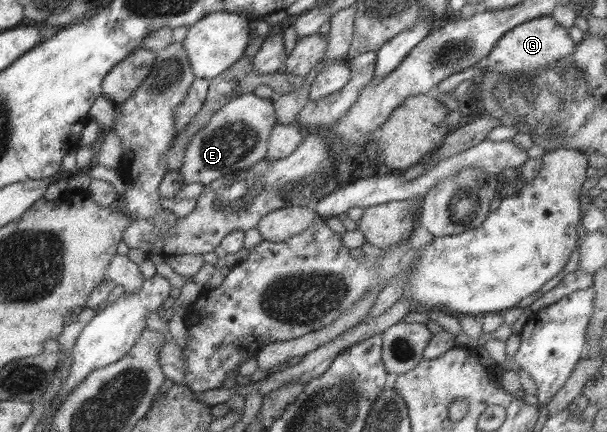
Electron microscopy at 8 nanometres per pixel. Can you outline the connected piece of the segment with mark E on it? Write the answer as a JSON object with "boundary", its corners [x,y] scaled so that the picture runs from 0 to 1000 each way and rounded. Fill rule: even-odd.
{"boundary":[[[417,215],[389,222],[344,271],[343,285],[316,317],[292,396],[305,426],[329,421],[333,431],[382,396],[402,396],[437,366],[446,299],[456,287],[450,227],[425,227]]]}

